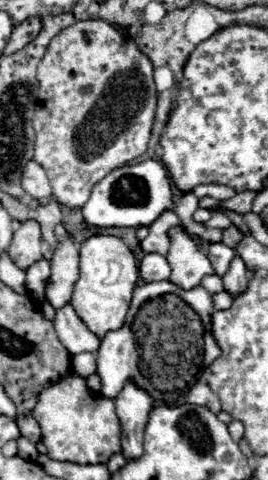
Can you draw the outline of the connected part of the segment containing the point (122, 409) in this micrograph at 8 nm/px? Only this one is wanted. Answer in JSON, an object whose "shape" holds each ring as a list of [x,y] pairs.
{"shape":[[[129,380],[117,394],[115,408],[121,420],[121,448],[125,458],[133,460],[143,454],[143,430],[153,408],[153,398],[135,380]]]}

